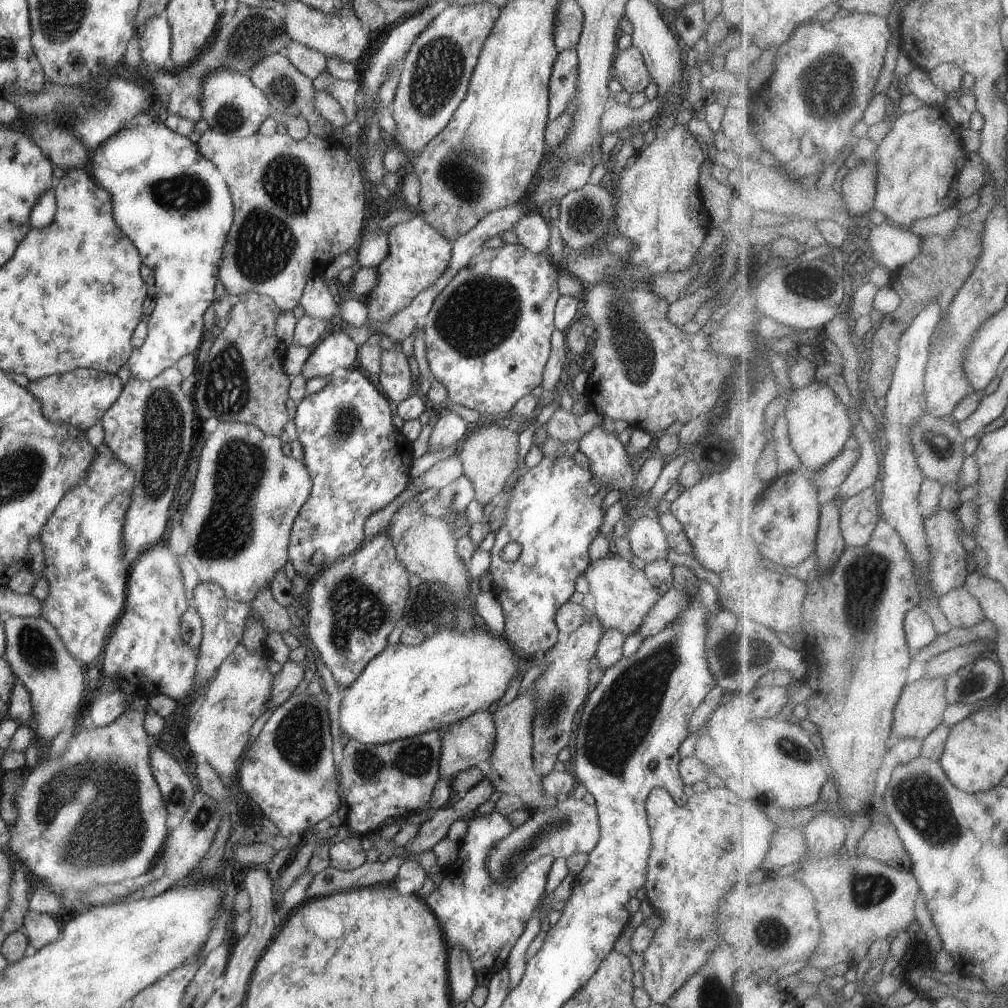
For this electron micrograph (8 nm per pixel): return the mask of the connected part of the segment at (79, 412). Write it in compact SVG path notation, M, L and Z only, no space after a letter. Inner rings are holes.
M75 369L62 375L51 375L38 381L30 381L25 388L29 394L40 400L44 417L50 422L70 424L86 432L100 421L105 411L116 402L122 393L123 385L117 375L93 369Z

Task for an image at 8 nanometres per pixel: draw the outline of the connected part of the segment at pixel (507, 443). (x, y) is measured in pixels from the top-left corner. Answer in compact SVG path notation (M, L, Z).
M490 422L470 432L462 444L458 457L462 460L463 475L465 475L475 490L475 499L484 507L490 503L502 490L508 478L516 469L519 454L519 432Z

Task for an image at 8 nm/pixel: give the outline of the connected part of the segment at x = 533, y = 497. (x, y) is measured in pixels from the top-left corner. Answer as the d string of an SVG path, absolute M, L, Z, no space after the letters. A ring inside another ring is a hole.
M573 456L566 458L546 458L538 466L525 471L516 482L508 506L506 524L496 532L496 542L490 550L492 563L489 574L492 576L493 593L500 602L505 618L503 637L514 650L523 657L533 659L550 651L558 643L559 630L554 622L556 612L574 594L574 582L591 564L589 546L600 535L602 516L606 509L602 500L611 488L596 484L590 469L576 464ZM510 542L520 546L521 552L514 562L506 562L501 557L503 548Z

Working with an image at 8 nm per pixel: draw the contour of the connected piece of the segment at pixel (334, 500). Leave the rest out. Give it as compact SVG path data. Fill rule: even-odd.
M362 370L346 372L330 382L319 392L308 393L297 404L294 423L298 439L304 449L302 462L312 478L310 497L300 510L289 536L289 559L296 573L310 582L321 574L318 566L311 564L312 555L321 551L325 569L344 557L353 554L364 541L364 523L373 512L386 508L394 498L410 485L410 466L413 460L412 443L392 424L392 406L380 394Z

